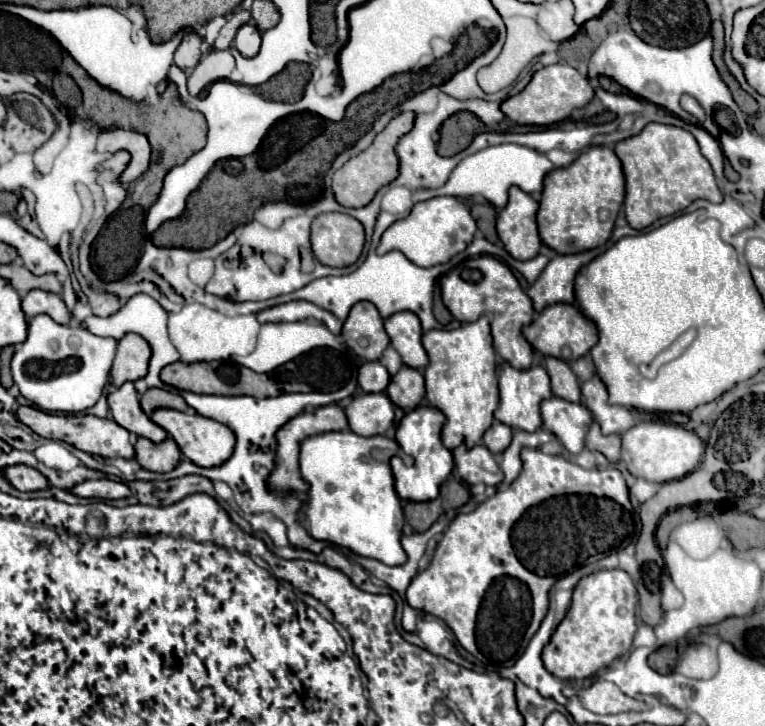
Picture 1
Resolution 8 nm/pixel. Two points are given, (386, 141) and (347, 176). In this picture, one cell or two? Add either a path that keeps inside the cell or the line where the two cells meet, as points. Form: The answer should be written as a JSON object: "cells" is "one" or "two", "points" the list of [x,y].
{"cells":"one","points":[[369,163]]}

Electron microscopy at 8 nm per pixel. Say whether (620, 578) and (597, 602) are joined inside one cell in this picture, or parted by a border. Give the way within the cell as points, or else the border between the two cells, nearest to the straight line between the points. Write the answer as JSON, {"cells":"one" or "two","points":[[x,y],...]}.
{"cells":"one","points":[[614,588]]}

